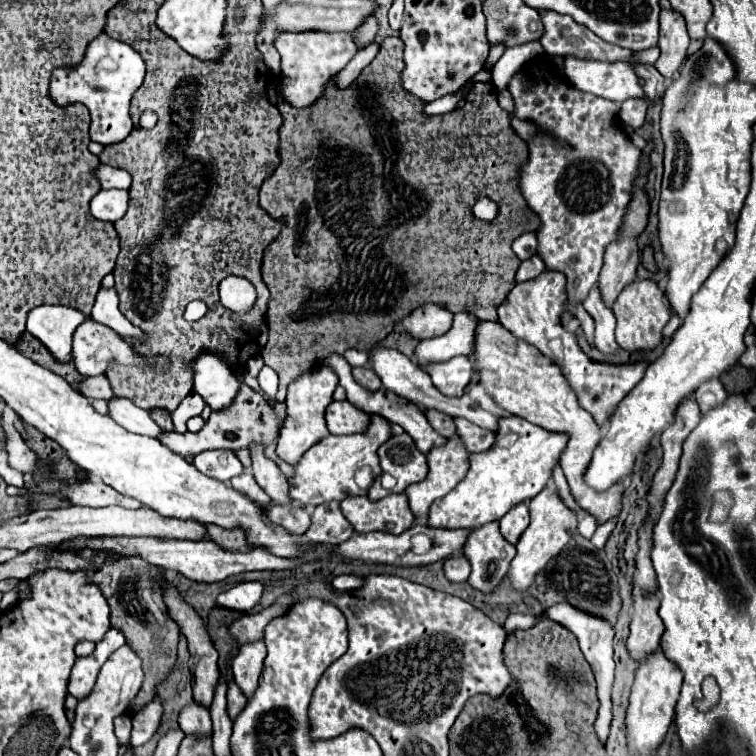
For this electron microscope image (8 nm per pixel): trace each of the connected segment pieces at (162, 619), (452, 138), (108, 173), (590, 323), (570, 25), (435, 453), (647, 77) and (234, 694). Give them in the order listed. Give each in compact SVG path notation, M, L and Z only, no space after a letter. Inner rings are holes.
M110 555L104 563L102 569L98 569L92 577L90 583L98 585L110 605L110 625L114 629L122 629L126 637L126 645L138 653L142 659L142 671L144 671L144 683L134 701L130 701L128 715L138 713L142 707L146 707L154 697L156 689L160 683L168 679L168 675L174 671L174 663L178 657L178 639L180 639L180 629L178 625L168 617L164 599L162 599L162 589L158 583L150 579L150 573L154 571L152 565L142 561L140 557L114 557Z
M386 37L380 45L380 53L374 57L374 61L362 71L362 75L352 83L350 89L336 89L332 83L326 85L324 95L306 109L294 109L288 103L284 103L278 97L278 109L284 117L284 125L280 127L280 157L282 163L274 171L270 179L262 183L260 189L260 203L262 209L278 221L284 221L282 231L278 237L268 245L262 261L262 279L266 287L270 289L270 309L268 309L268 325L270 325L270 337L262 351L262 359L268 367L274 367L280 377L280 389L276 393L276 401L284 401L286 387L292 379L300 377L312 365L320 363L330 353L342 355L348 349L360 349L368 351L370 345L380 343L394 327L394 323L408 317L414 309L418 309L424 303L440 303L446 305L452 313L470 311L478 315L482 321L498 321L496 309L504 301L504 297L510 293L510 289L516 285L514 275L520 265L518 257L512 251L512 243L516 237L520 237L526 231L536 231L540 227L540 219L528 209L520 189L518 189L518 171L528 159L526 143L512 131L510 125L510 113L504 111L498 105L498 93L492 83L476 83L468 97L466 105L462 109L454 109L444 115L428 117L422 113L424 101L412 97L402 89L398 83L400 71L404 69L402 63L402 39L400 37ZM480 195L494 197L500 211L498 217L492 223L478 221L472 215L472 205Z
M100 165L96 169L96 177L102 185L102 189L130 189L130 175L122 169L110 167L110 165Z
M578 305L576 311L578 311L576 317L578 317L580 323L582 323L582 331L584 331L584 335L586 335L586 341L588 341L590 347L594 347L594 319L582 309L582 305Z
M542 11L544 35L540 45L546 55L574 55L580 59L596 59L596 61L622 61L630 59L632 51L622 49L618 45L608 45L600 37L596 37L584 25L578 25L572 17L560 15L554 11Z
M460 437L448 439L440 447L432 447L428 453L428 477L406 489L410 509L416 517L426 517L434 499L450 493L466 475L470 451L462 445Z
M638 65L636 75L644 77L644 81L646 81L646 99L650 103L656 103L666 91L664 77L654 69L654 65Z
M234 681L228 683L228 715L232 719L236 719L236 715L242 711L242 707L246 705L246 697L240 693L238 685Z

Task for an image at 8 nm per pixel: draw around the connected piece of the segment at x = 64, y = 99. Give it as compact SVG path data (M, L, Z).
M100 33L90 41L84 59L76 67L58 67L50 75L48 93L56 105L82 103L90 111L90 139L103 146L124 141L130 135L130 99L144 81L144 61L126 43Z

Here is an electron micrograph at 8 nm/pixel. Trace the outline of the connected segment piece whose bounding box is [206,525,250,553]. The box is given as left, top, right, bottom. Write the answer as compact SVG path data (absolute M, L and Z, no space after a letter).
M210 525L206 529L208 529L210 541L214 541L218 547L222 547L226 551L244 551L246 553L250 549L250 545L246 543L246 539L242 537L242 531L238 531L238 529L224 531L224 529L216 527L216 525Z

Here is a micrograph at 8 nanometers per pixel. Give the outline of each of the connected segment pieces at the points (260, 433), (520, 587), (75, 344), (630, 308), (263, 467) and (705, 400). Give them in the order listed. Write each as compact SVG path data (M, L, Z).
M242 383L240 393L234 399L234 405L226 411L212 413L210 421L204 425L202 431L186 433L186 435L180 435L180 433L172 431L172 433L164 433L160 441L166 447L170 447L174 453L186 457L186 455L202 453L206 449L242 449L242 447L248 447L252 441L262 441L262 443L270 445L270 443L276 441L276 431L278 429L276 429L274 409L262 399L260 393L252 391L248 385Z
M544 487L528 503L528 507L530 507L530 525L522 533L522 537L520 537L520 541L516 545L518 553L512 559L510 573L508 573L510 583L512 583L512 589L516 589L516 591L524 591L528 585L532 585L536 573L540 569L544 569L546 563L566 547L566 543L572 537L572 531L578 525L578 515L564 505L564 501L560 499L560 495L556 491L550 491L548 487Z
M92 319L90 321L84 321L76 333L74 333L74 341L72 341L72 359L74 359L74 367L80 375L84 377L94 377L94 375L104 375L108 365L112 363L118 363L118 365L144 365L144 363L150 363L154 367L160 367L160 369L168 369L168 359L166 357L152 357L152 359L146 359L142 355L136 355L132 351L132 347L122 341L122 337L118 333L114 333L112 329L100 325L100 323L94 323Z
M650 279L630 283L618 295L612 311L614 311L616 321L618 321L618 325L616 325L616 341L626 351L652 351L652 349L656 349L664 339L662 329L666 327L666 323L672 317L672 311L670 311L670 305L664 299L664 293Z
M250 445L248 451L252 457L252 475L256 477L258 485L280 505L290 503L288 479L282 475L278 465L264 455L264 445Z
M714 377L714 381L704 381L704 383L696 389L694 397L696 397L698 405L700 405L700 411L706 413L706 411L722 405L722 401L726 401L728 393L726 393L724 385L720 383L720 379Z

